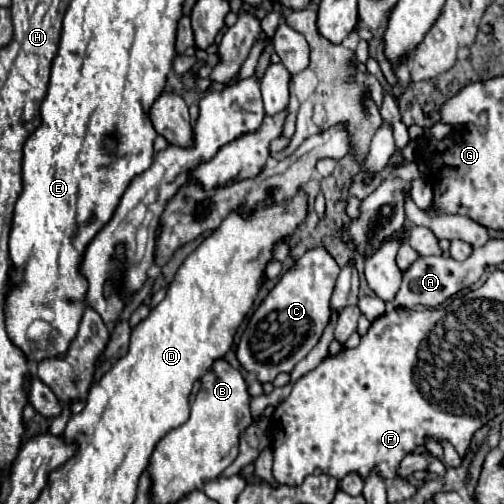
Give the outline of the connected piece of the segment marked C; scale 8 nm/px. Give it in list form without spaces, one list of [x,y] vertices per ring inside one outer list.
[[[324,247],[304,253],[294,267],[282,275],[276,287],[268,293],[262,305],[250,317],[236,355],[246,371],[254,371],[260,383],[274,381],[278,373],[290,373],[294,365],[304,359],[322,337],[330,321],[330,299],[338,279],[340,267]]]

